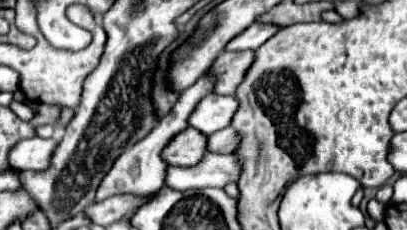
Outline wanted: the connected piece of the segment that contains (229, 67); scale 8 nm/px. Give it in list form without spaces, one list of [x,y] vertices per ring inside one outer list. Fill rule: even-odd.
[[[254,50],[246,52],[224,52],[214,62],[214,74],[218,74],[216,92],[218,94],[234,94],[238,88],[238,82],[242,82],[242,76],[246,76],[246,68],[254,62]]]

